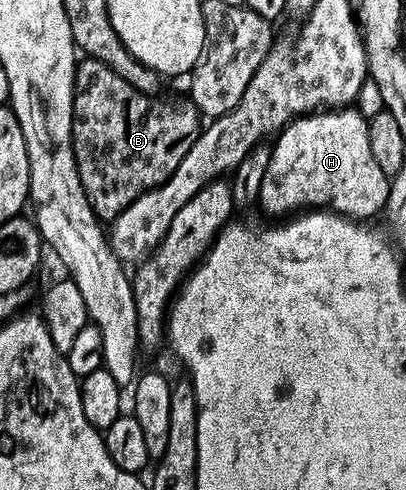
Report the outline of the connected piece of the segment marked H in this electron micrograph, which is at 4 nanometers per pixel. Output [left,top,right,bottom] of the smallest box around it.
[259,109,390,221]

